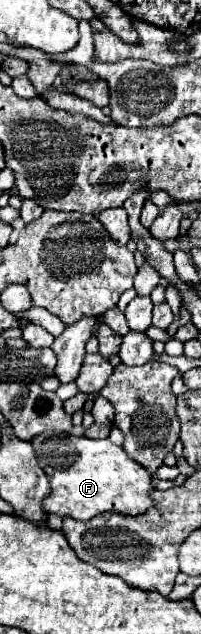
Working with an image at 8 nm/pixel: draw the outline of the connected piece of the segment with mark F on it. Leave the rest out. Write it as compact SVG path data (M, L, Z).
M41 433L31 439L31 445L51 483L51 493L43 501L47 513L87 521L105 511L139 515L153 505L149 499L149 489L153 487L151 475L129 459L123 447L113 445L109 439L91 441L87 437L69 435L67 441L67 433Z

